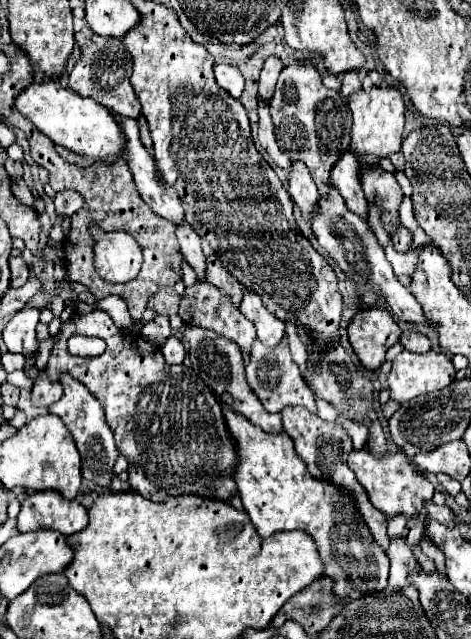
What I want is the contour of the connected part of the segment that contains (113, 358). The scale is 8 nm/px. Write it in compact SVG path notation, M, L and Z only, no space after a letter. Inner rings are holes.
M94 309L90 313L78 313L74 311L64 323L62 329L54 341L48 367L48 375L52 381L58 379L60 371L70 371L80 383L88 387L88 391L100 401L106 423L110 425L118 451L128 459L128 483L134 491L142 493L150 501L162 501L166 495L206 495L214 499L228 501L236 493L236 485L232 481L232 471L236 469L236 451L234 441L228 435L224 415L220 409L220 403L216 401L214 393L206 383L190 371L186 365L168 365L160 353L158 347L152 343L146 343L138 333L130 333L124 329L118 329L112 321L112 317L102 311ZM72 335L88 335L88 337L100 337L106 341L106 351L98 357L78 357L68 353L68 339Z

